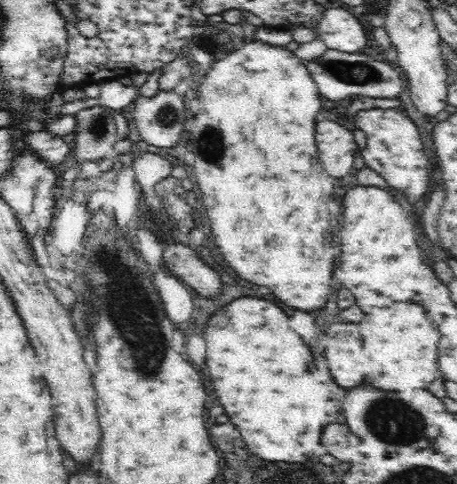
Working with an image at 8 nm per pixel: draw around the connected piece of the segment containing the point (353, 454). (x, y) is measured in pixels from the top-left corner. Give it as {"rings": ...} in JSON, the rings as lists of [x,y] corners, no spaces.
{"rings":[[[328,424],[322,432],[322,446],[338,461],[356,462],[363,443],[347,424]]]}

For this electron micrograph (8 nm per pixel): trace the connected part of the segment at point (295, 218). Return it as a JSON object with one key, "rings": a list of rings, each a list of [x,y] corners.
{"rings":[[[248,42],[244,48],[240,48],[238,52],[228,54],[226,58],[218,60],[212,64],[212,68],[204,74],[200,88],[198,91],[198,100],[200,100],[200,112],[202,116],[198,116],[198,124],[196,130],[200,136],[196,138],[192,150],[192,160],[188,164],[188,175],[191,181],[196,182],[196,188],[200,188],[202,192],[202,206],[206,208],[206,216],[210,220],[208,228],[212,228],[214,234],[214,244],[218,246],[218,250],[222,252],[224,260],[228,262],[228,266],[242,278],[248,282],[254,282],[258,286],[266,286],[274,292],[274,296],[296,310],[302,312],[314,312],[320,310],[330,294],[330,284],[332,284],[332,270],[334,270],[334,246],[330,240],[330,208],[328,208],[328,200],[332,196],[332,188],[334,188],[334,178],[326,176],[326,172],[322,170],[318,156],[316,156],[316,142],[314,142],[314,118],[320,112],[320,94],[316,90],[316,84],[312,82],[308,74],[307,66],[299,57],[294,56],[292,51],[288,49],[278,48],[270,44],[262,44],[262,42]]]}

